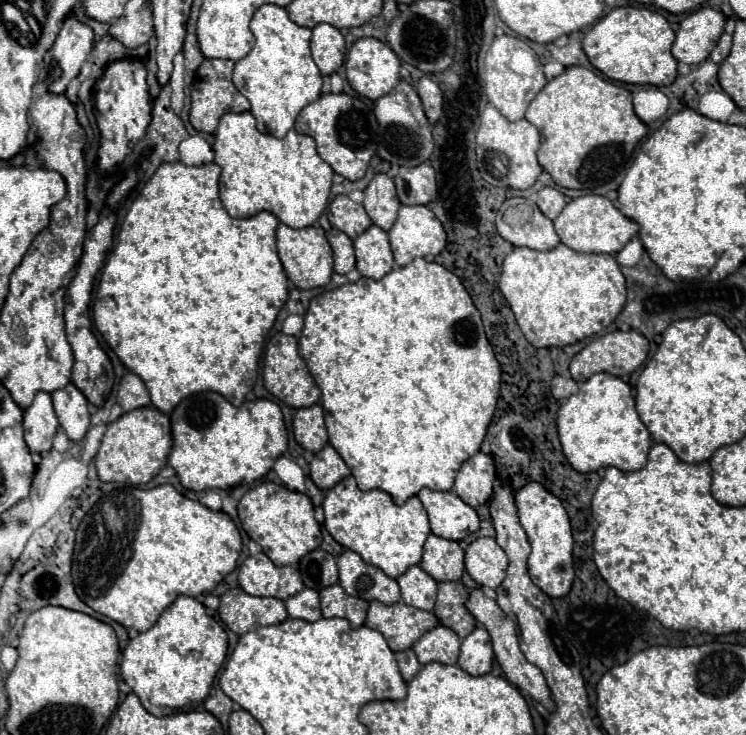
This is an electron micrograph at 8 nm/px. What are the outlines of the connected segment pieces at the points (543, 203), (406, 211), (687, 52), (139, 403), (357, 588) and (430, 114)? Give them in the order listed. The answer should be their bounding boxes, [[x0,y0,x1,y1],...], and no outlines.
[[536,187,566,219],[388,205,446,267],[672,7,724,65],[118,373,150,413],[336,549,400,605],[416,77,442,123]]

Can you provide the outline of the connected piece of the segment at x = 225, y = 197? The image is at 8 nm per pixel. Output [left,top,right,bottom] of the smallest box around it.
[214,111,334,229]

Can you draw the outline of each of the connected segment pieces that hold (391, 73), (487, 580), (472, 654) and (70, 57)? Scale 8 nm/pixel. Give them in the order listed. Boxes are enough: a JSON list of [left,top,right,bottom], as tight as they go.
[[346,37,400,99],[466,537,508,589],[458,627,492,675],[50,15,94,93]]

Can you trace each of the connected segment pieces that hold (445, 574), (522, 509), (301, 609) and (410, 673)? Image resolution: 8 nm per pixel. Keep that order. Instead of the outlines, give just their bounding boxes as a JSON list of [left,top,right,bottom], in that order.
[[420,535,464,581],[516,483,575,597],[286,589,322,621],[396,649,420,681]]

